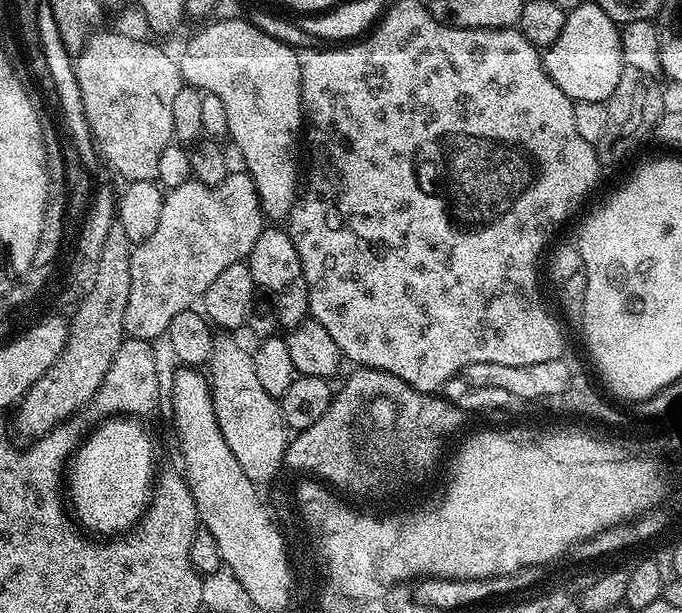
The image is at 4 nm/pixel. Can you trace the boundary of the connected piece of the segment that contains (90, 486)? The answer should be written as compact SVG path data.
M123 414L105 419L89 436L87 433L83 437L80 447L71 457L70 467L66 472L66 496L70 501L71 515L85 533L95 534L100 538L115 538L130 532L140 523L144 511L151 504L154 481L158 476L156 444L152 441L151 434L140 424L143 423L139 419L129 418Z

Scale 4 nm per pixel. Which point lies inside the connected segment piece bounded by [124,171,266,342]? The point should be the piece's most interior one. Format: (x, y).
(204, 227)

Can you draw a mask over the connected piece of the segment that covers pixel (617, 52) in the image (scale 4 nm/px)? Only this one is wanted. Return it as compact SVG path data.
M595 2L577 3L568 12L566 22L562 26L562 34L543 53L544 69L550 74L554 86L562 90L573 102L607 102L610 94L614 94L614 86L618 86L618 78L626 67L622 46L620 45L621 29L616 21L602 10Z

